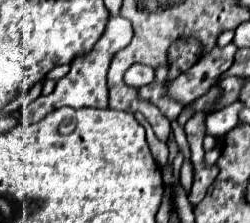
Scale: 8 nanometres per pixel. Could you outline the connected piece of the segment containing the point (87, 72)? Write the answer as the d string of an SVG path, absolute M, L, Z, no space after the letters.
M111 16L109 22L107 22L107 28L105 28L105 34L95 44L95 48L89 54L77 56L77 60L73 60L69 74L63 76L61 80L57 80L57 86L49 96L39 96L35 102L29 104L29 108L27 108L29 110L29 120L37 122L37 120L41 120L43 116L47 116L49 112L53 112L61 106L107 108L107 102L109 102L109 98L107 98L109 96L107 94L109 92L109 88L107 88L107 70L109 70L109 64L111 64L113 56L129 44L131 36L133 36L131 24L121 16Z

